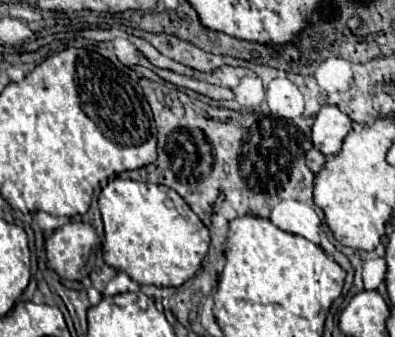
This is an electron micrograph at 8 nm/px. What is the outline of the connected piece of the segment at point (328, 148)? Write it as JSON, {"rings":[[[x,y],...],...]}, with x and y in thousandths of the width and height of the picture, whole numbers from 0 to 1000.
{"rings":[[[818,315],[792,362],[792,433],[823,463],[853,463],[873,404],[889,392],[889,356],[853,315]]]}

